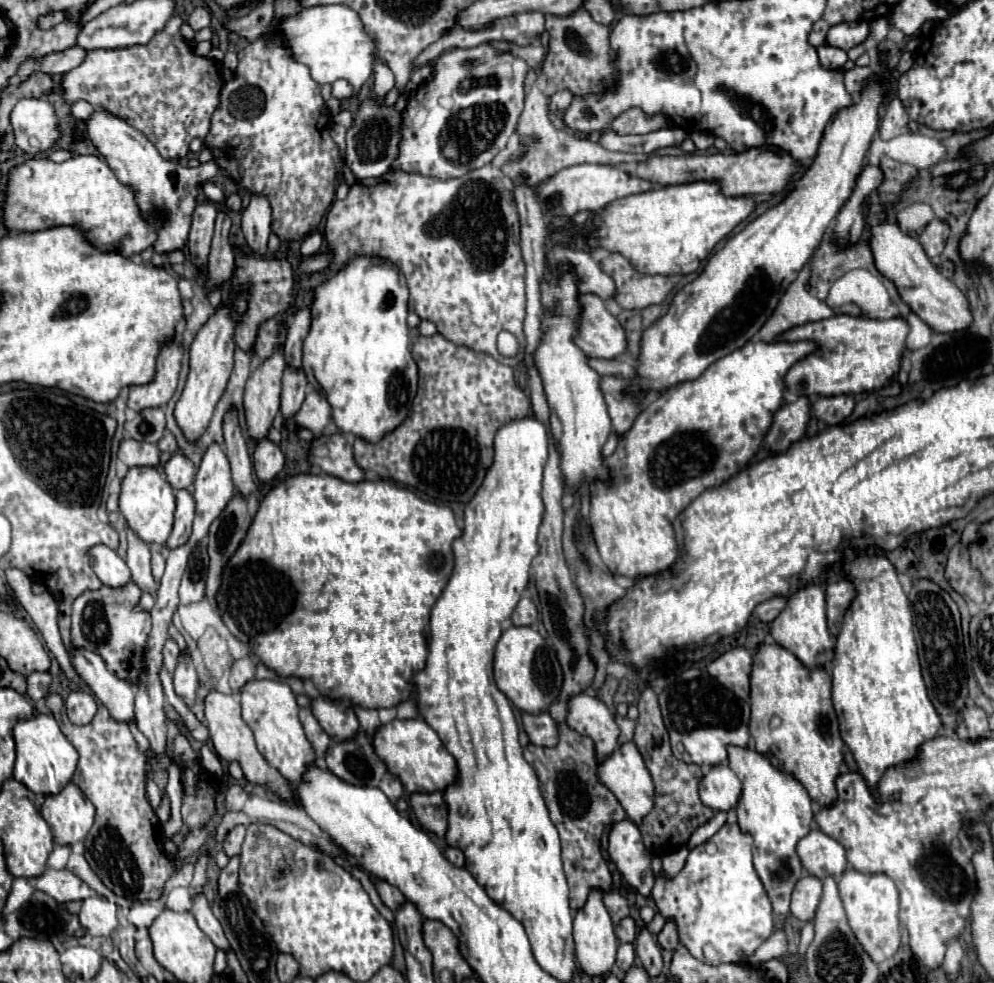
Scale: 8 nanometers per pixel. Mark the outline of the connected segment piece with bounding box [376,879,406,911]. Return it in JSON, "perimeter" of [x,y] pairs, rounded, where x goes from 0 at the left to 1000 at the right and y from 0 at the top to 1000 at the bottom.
{"perimeter":[[[380,894],[380,896],[378,896],[378,904],[380,904],[380,910],[382,910],[384,919],[386,919],[390,925],[394,925],[394,927],[398,927],[398,925],[400,925],[400,921],[408,917],[408,915],[406,915],[406,910],[400,906],[400,902],[392,900],[390,896]]]}

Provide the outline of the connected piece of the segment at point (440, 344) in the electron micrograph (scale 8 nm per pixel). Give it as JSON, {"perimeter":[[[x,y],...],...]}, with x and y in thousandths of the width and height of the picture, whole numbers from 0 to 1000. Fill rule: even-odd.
{"perimeter":[[[443,339],[435,343],[421,343],[414,353],[414,363],[421,371],[421,400],[408,428],[404,428],[400,436],[388,440],[380,451],[370,451],[358,445],[356,467],[364,477],[376,479],[384,487],[394,487],[419,499],[419,504],[427,510],[439,514],[471,512],[495,473],[495,449],[499,438],[515,426],[529,424],[533,420],[533,406],[523,394],[519,394],[515,373],[501,369],[491,359],[479,359],[471,353],[461,353],[449,347]]]}

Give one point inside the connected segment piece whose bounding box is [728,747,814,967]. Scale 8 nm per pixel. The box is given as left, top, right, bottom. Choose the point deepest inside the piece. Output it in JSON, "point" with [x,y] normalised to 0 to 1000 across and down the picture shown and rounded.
{"point":[780,823]}

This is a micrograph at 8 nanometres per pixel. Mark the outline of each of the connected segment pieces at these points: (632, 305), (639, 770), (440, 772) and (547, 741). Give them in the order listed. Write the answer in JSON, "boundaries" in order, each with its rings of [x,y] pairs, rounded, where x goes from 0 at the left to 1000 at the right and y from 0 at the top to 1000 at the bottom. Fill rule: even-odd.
{"boundaries":[[[[616,257],[612,263],[608,263],[608,266],[604,266],[604,270],[608,268],[608,278],[612,278],[616,284],[618,284],[618,288],[620,288],[620,302],[618,302],[618,306],[624,310],[624,312],[628,312],[628,314],[648,314],[648,312],[654,312],[654,310],[662,310],[662,308],[666,308],[672,300],[674,300],[674,296],[678,294],[678,286],[676,286],[676,282],[668,282],[668,280],[648,280],[648,278],[642,278],[638,272],[636,272],[636,268],[630,263],[630,261],[626,261],[624,257]]],[[[628,756],[624,762],[620,762],[604,780],[602,780],[604,795],[620,809],[624,819],[628,821],[634,835],[640,839],[646,837],[646,833],[654,827],[658,821],[658,795],[654,790],[654,784],[650,782],[650,776],[646,768],[642,766],[642,760],[638,756]]],[[[396,731],[390,738],[384,738],[376,748],[376,762],[380,770],[388,776],[392,786],[400,788],[410,807],[437,807],[449,805],[455,797],[461,795],[459,772],[445,758],[443,750],[437,746],[429,733],[421,731]]],[[[551,725],[543,727],[525,727],[525,742],[533,750],[533,756],[545,760],[557,760],[561,756],[561,742],[559,736]]]]}

